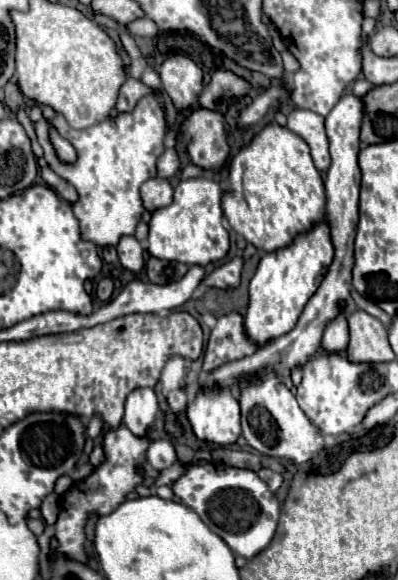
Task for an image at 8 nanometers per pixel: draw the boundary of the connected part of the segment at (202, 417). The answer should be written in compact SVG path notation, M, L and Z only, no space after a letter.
M203 389L187 405L187 419L199 441L233 445L241 435L239 401L229 389Z

